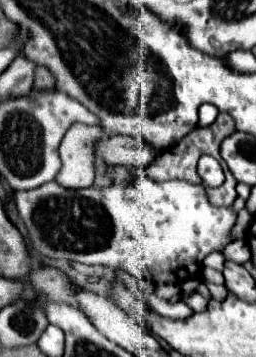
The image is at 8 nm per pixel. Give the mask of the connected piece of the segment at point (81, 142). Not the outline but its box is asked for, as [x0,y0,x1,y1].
[55,123,109,189]

